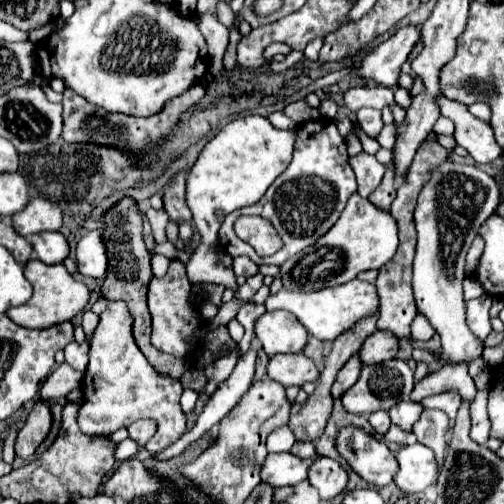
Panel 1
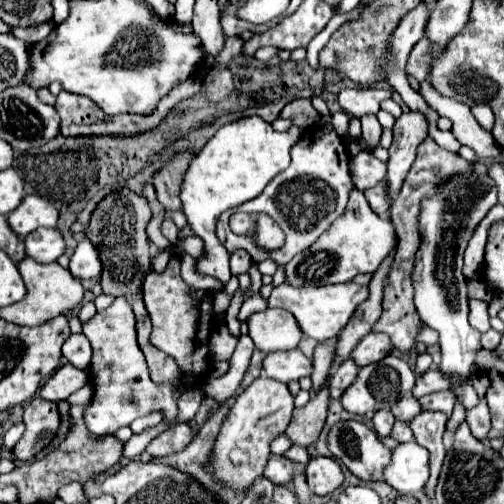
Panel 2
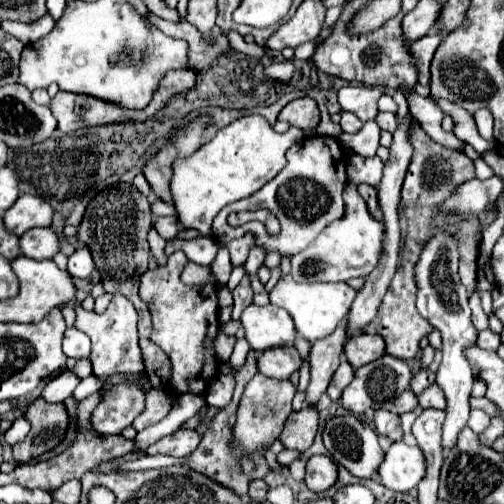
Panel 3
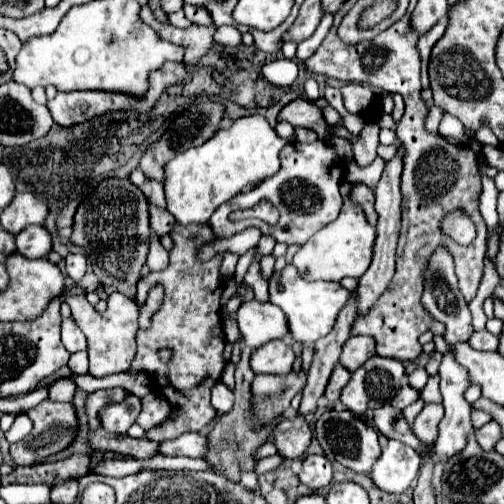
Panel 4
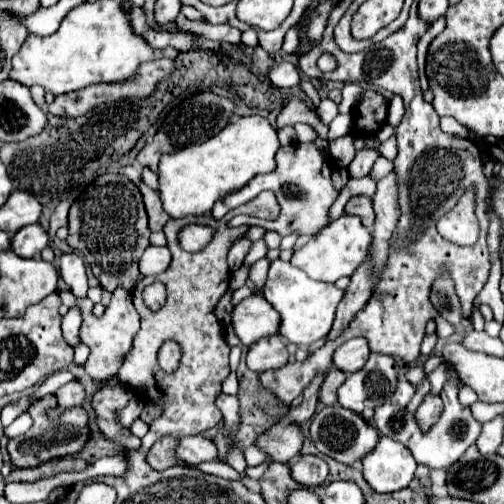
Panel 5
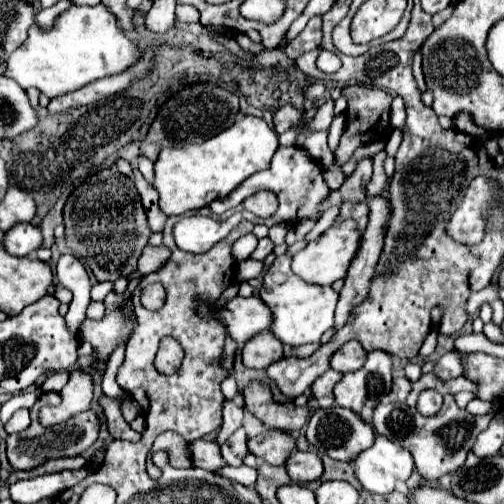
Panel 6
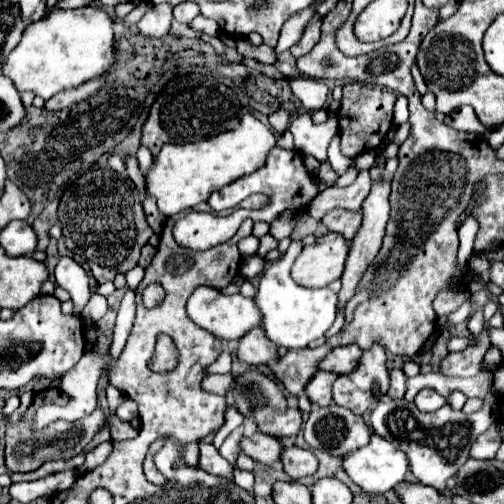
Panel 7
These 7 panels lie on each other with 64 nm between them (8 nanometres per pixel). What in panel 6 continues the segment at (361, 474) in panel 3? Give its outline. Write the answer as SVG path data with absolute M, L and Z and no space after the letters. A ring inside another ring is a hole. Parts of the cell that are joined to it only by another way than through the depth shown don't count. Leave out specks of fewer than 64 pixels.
M330 406L330 408L318 408L314 410L314 414L310 416L308 424L306 424L306 438L308 442L322 454L328 454L334 460L340 462L350 462L354 460L362 450L366 450L368 446L372 446L376 434L372 430L370 424L366 424L358 414L354 414L348 408L342 406Z

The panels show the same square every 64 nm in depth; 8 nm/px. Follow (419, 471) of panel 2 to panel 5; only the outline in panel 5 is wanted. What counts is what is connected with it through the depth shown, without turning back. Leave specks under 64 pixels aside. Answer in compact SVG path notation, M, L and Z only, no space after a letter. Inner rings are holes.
M380 436L376 448L362 460L362 474L374 492L396 492L408 486L416 466L404 444Z

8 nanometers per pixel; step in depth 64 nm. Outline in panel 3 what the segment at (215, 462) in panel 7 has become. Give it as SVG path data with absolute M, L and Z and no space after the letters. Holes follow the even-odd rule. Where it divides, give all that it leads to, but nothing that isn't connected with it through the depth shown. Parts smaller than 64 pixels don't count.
M178 430L170 436L160 438L156 444L148 446L146 454L168 454L168 456L190 456L198 444L200 444L202 436L194 430Z

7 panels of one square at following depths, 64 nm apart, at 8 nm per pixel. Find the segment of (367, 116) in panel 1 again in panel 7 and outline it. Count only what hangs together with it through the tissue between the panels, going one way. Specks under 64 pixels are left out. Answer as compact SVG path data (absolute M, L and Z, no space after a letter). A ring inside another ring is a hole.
M360 172L356 182L346 188L336 188L336 186L326 188L320 196L316 196L311 202L308 213L320 221L332 208L344 208L344 210L356 212L356 210L360 210L362 200L368 196L370 186L372 186L372 180L370 180L368 172Z

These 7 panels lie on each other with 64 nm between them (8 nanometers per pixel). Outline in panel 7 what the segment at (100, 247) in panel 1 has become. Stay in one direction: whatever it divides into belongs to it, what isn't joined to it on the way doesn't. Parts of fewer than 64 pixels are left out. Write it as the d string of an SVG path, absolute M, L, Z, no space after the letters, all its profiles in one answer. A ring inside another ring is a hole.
M62 256L56 270L54 270L56 284L64 290L70 292L72 302L78 308L84 308L84 304L90 298L90 288L88 288L88 276L80 264L76 264L70 256Z

